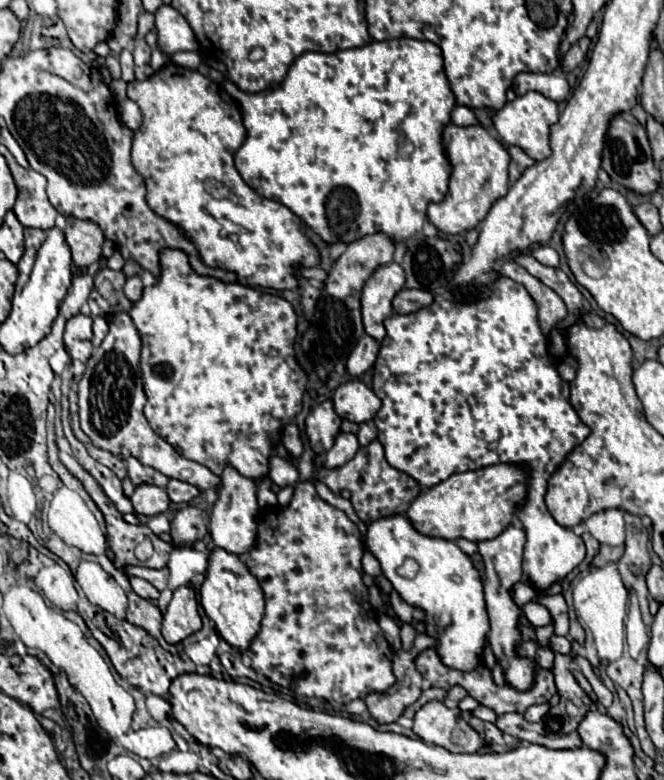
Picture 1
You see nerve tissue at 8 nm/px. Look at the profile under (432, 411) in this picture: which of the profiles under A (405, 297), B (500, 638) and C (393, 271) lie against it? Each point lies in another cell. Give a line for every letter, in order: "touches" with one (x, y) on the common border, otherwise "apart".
A: touches (417, 311)
B: touches (522, 550)
C: touches (384, 326)

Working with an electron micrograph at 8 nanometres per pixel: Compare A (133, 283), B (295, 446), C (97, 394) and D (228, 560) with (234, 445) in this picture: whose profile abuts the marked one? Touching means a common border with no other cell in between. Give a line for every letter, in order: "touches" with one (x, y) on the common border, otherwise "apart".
A: touches (140, 296)
B: touches (283, 426)
C: touches (145, 403)
D: apart

